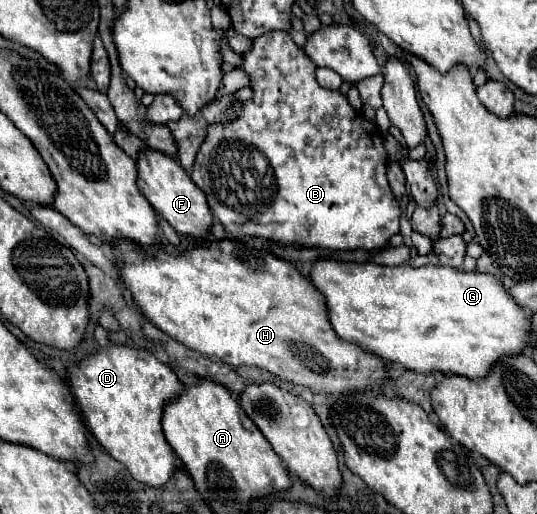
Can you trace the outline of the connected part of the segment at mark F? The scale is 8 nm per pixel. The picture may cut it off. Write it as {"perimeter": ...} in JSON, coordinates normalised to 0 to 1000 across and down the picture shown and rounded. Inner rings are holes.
{"perimeter":[[[266,286],[255,302],[255,364],[270,379],[270,387],[285,399],[285,407],[330,449],[341,457],[356,457],[363,465],[382,465],[389,438],[397,434],[397,418],[385,403],[385,387],[378,372],[356,352],[356,344],[341,333],[333,313],[304,302],[281,286]]]}

